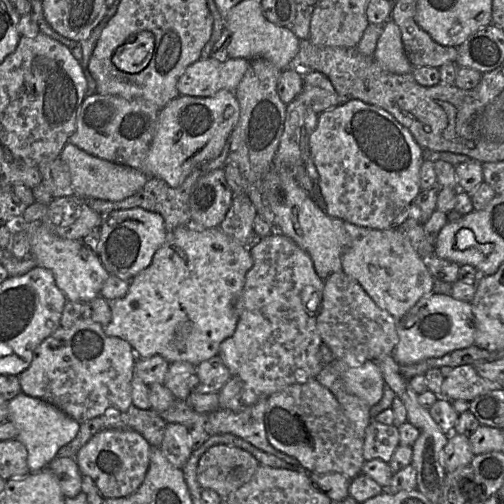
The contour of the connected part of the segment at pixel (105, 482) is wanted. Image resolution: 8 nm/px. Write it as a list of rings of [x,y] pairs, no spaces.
[[[108,429],[96,433],[78,451],[75,461],[82,475],[90,476],[103,498],[126,497],[144,481],[150,464],[152,446],[134,430]]]

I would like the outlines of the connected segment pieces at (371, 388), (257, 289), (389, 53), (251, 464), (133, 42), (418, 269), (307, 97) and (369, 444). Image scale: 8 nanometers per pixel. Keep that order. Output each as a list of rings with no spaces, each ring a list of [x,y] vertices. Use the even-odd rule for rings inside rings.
[[[334,359],[331,366],[343,381],[347,391],[365,400],[370,406],[380,401],[385,380],[377,361],[367,361],[358,367],[351,367]]]
[[[274,231],[274,233],[270,236],[262,238],[259,242],[255,243],[250,248],[250,253],[252,255],[254,264],[246,274],[244,288],[236,301],[235,306],[238,313],[237,327],[234,334],[231,337],[225,339],[220,344],[220,351],[218,354],[228,367],[232,377],[238,377],[243,382],[242,401],[244,406],[251,406],[260,398],[269,397],[270,395],[282,390],[289,385],[304,383],[310,379],[316,379],[324,367],[324,364],[320,360],[319,353],[322,339],[316,326],[317,317],[322,309],[324,280],[322,280],[316,273],[311,257],[291,238],[277,231]]]
[[[392,19],[385,22],[383,27],[373,55],[374,59],[381,68],[390,73],[412,73],[414,67],[407,59],[399,27]]]
[[[216,445],[203,454],[197,470],[203,489],[216,491],[223,499],[248,483],[260,466],[249,452],[228,445]]]
[[[141,31],[127,39],[112,55],[114,66],[126,73],[135,74],[144,70],[154,53],[155,37],[150,31]]]
[[[344,223],[351,246],[342,256],[342,271],[354,279],[382,310],[396,320],[403,317],[422,297],[432,292],[432,276],[399,229],[376,230]]]
[[[317,71],[302,72],[302,81],[300,98],[317,114],[340,104],[339,95],[324,74]]]
[[[372,419],[363,437],[363,457],[365,461],[380,459],[388,463],[399,445],[398,427]]]

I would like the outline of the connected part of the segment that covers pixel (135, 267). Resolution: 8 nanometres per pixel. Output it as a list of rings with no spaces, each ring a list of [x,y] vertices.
[[[142,208],[114,210],[105,215],[105,220],[100,227],[99,258],[110,275],[115,275],[123,280],[131,281],[138,273],[146,269],[152,262],[154,254],[163,245],[167,238],[167,231],[163,217],[156,212]]]

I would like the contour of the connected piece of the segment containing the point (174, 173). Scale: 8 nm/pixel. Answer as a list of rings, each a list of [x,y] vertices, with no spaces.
[[[219,90],[210,97],[178,96],[160,109],[146,158],[146,175],[179,187],[200,164],[218,157],[237,125],[240,106],[235,92]]]

